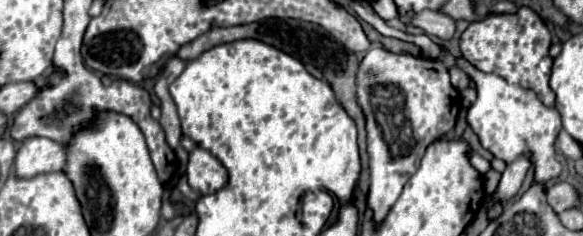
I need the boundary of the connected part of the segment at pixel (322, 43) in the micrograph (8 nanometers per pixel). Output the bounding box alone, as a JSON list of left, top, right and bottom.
[176,19,370,213]

